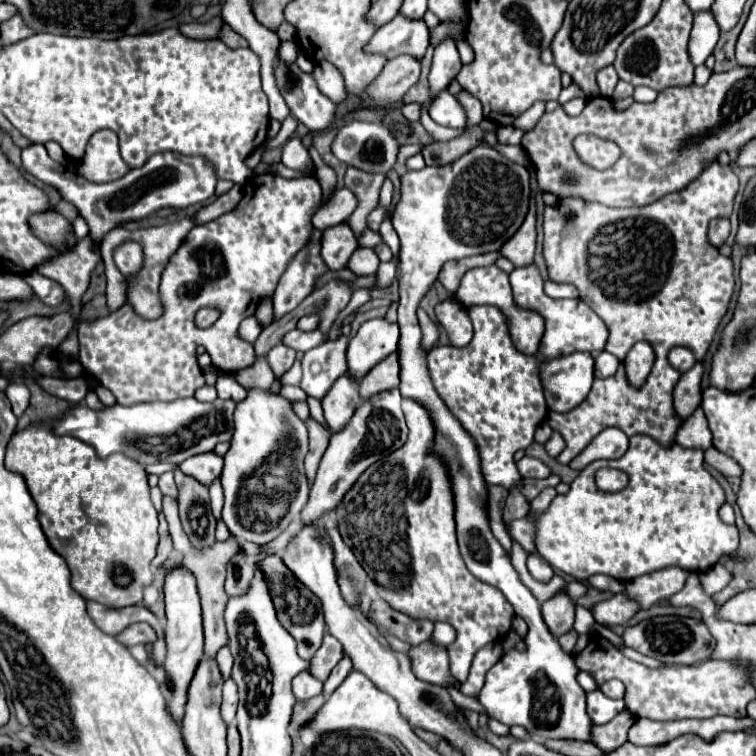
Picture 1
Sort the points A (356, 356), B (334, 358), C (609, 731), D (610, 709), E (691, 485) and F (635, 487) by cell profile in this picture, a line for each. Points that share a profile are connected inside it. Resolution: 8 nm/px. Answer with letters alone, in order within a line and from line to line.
A
B
C
D
E F

